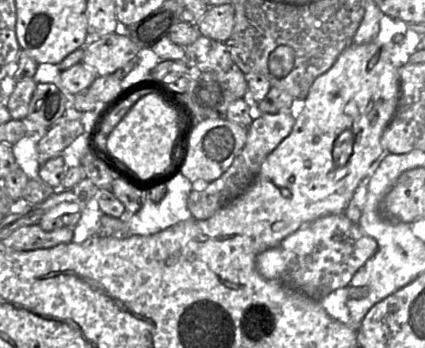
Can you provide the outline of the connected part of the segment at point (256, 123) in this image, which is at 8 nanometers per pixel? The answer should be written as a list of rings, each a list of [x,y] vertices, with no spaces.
[[[290,112],[261,114],[247,128],[247,138],[243,149],[235,157],[231,166],[216,180],[210,182],[203,190],[192,190],[187,207],[192,217],[205,220],[241,196],[253,184],[267,156],[291,133],[295,119]]]

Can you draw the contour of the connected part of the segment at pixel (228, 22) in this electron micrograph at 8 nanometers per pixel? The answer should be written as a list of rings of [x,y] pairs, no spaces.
[[[231,3],[210,7],[197,28],[200,35],[216,41],[226,42],[232,34],[235,23],[235,10]]]

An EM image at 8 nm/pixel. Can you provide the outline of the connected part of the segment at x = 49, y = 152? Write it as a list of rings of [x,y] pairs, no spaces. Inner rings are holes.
[[[63,115],[46,131],[37,143],[38,161],[43,165],[49,159],[61,155],[84,132],[79,120],[69,120]]]

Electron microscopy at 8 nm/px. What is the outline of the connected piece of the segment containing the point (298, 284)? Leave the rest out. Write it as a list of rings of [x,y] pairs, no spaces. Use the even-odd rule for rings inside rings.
[[[344,213],[331,214],[301,227],[277,246],[260,253],[256,257],[256,268],[266,279],[280,281],[312,299],[321,300],[332,291],[347,287],[353,275],[377,252],[377,249],[377,242],[364,234],[358,224]]]

